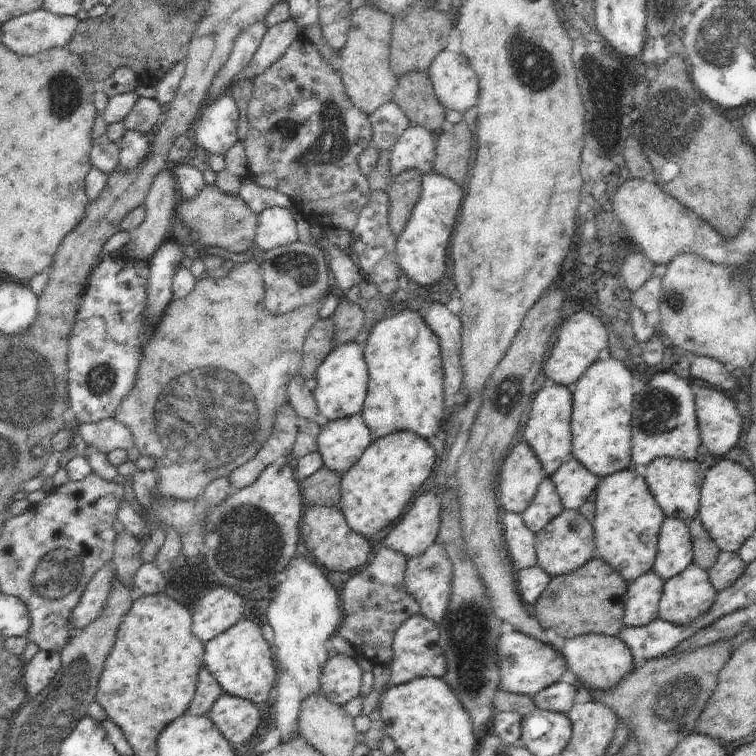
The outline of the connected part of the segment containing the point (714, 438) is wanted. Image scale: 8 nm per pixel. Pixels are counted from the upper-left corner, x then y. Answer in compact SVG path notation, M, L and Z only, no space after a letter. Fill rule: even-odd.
M702 386L694 393L702 450L724 456L740 438L742 416L734 402L718 389Z

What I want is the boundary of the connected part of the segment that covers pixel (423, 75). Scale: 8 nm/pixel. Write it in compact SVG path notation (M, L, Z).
M410 71L398 79L393 101L404 111L412 125L420 125L433 134L446 128L445 106L439 102L428 72Z

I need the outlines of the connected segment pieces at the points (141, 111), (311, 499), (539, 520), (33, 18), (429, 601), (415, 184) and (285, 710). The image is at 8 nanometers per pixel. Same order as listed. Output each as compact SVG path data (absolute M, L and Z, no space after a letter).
M140 97L123 123L128 131L135 130L151 136L156 129L156 122L158 122L163 109L164 107L156 98Z
M324 465L300 483L305 506L335 507L341 499L341 482L342 474Z
M550 477L540 483L530 506L522 513L526 526L534 533L540 532L563 511L560 495Z
M42 8L7 20L1 26L1 42L19 55L35 55L54 47L64 47L74 36L79 20L77 17L58 16Z
M436 541L430 548L421 555L409 559L405 566L405 579L403 586L408 594L418 601L420 613L427 619L438 624L444 614L450 600L453 581L453 566L446 554L445 548Z
M408 169L393 178L386 188L389 196L389 227L397 237L404 230L420 198L422 181L423 174L419 170Z
M298 546L296 556L290 561L286 580L278 585L278 594L266 611L267 622L274 630L273 643L278 660L278 697L273 704L276 728L280 732L278 742L289 743L299 738L301 704L311 695L320 694L322 669L329 659L326 640L336 635L344 616L341 598L328 579L326 571L304 558L304 549Z

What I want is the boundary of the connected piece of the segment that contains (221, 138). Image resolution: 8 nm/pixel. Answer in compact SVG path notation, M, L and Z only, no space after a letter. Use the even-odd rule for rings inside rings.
M226 93L211 105L202 108L198 120L192 126L192 138L199 146L212 154L225 155L238 139L238 118L240 112L236 102Z

